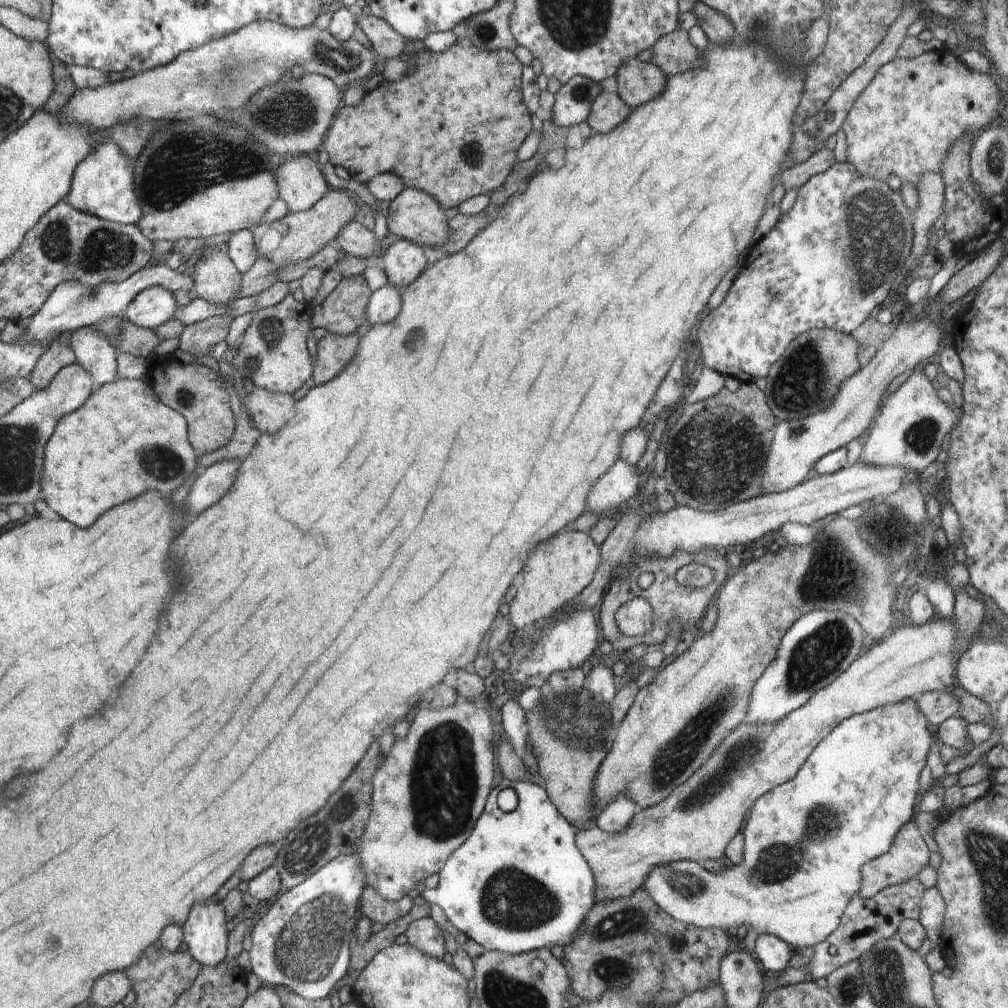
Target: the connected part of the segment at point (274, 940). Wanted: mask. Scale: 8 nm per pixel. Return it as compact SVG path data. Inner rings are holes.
M356 853L340 855L308 875L300 884L270 903L270 909L251 928L252 948L249 956L252 971L259 980L273 988L290 990L308 1000L318 1000L328 996L334 984L346 974L350 964L350 932L354 929L352 916L367 886L363 864Z

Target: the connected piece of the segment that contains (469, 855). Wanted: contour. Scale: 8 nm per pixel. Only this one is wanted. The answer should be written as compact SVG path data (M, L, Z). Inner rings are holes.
M500 777L498 786L494 787L492 793L489 794L489 802L485 806L485 810L481 814L477 824L468 840L458 848L450 857L447 858L445 865L439 874L439 883L435 889L421 887L418 891L422 898L430 904L436 903L446 914L446 918L458 928L462 934L474 942L478 942L480 946L484 946L486 951L500 951L506 954L520 954L531 950L547 948L549 951L554 945L564 946L571 941L571 936L577 931L582 919L586 916L590 907L597 902L596 900L596 882L593 877L592 868L589 866L588 860L577 849L575 833L578 828L566 820L560 811L553 805L553 801L545 790L545 787L532 781L510 780L506 777ZM504 788L512 788L518 796L518 806L515 810L507 813L498 807L497 796Z

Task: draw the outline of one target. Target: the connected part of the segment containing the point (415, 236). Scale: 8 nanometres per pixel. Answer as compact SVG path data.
M405 186L404 190L394 200L390 201L388 208L388 215L385 217L387 218L389 232L400 236L402 239L408 239L422 246L439 248L450 236L449 220L444 208L433 195L429 195L422 189Z

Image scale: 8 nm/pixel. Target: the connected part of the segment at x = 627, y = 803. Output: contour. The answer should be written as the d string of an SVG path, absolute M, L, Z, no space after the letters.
M622 794L606 809L600 811L594 821L602 830L617 833L623 831L632 822L637 811L635 802Z

